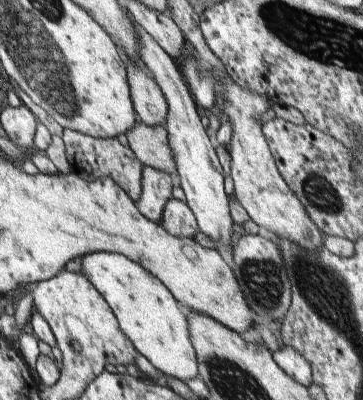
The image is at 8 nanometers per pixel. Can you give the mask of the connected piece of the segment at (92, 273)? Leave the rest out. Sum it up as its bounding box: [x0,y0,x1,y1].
[81,252,200,382]

